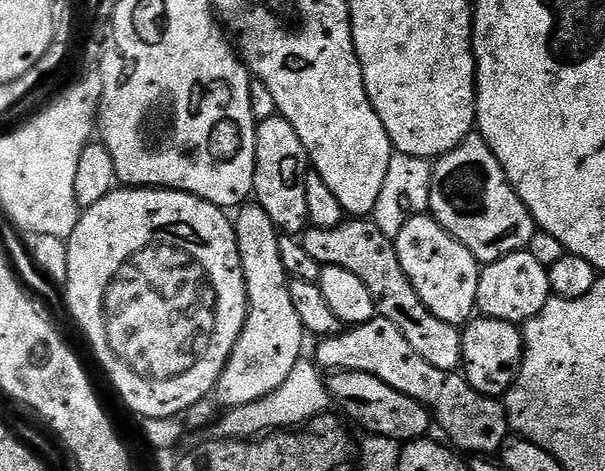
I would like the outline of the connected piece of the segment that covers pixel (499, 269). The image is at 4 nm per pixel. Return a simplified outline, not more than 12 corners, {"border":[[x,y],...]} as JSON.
{"border":[[527,251],[482,268],[476,312],[514,323],[549,302],[549,271]]}

